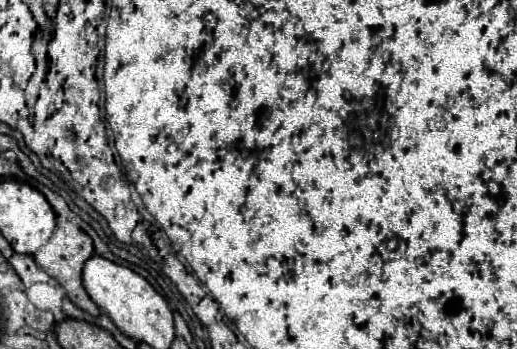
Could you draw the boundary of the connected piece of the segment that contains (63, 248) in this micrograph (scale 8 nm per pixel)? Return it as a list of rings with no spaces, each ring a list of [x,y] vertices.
[[[61,221],[55,227],[53,239],[49,239],[49,243],[45,243],[33,257],[35,257],[35,263],[45,273],[49,273],[65,289],[65,293],[71,299],[71,303],[75,303],[79,309],[87,311],[93,317],[99,317],[101,315],[99,307],[89,299],[87,291],[83,289],[83,277],[81,277],[83,275],[83,265],[85,265],[87,259],[93,257],[93,241],[91,241],[91,237],[87,233],[83,233],[81,229],[77,229],[75,225],[71,225],[67,221]]]

